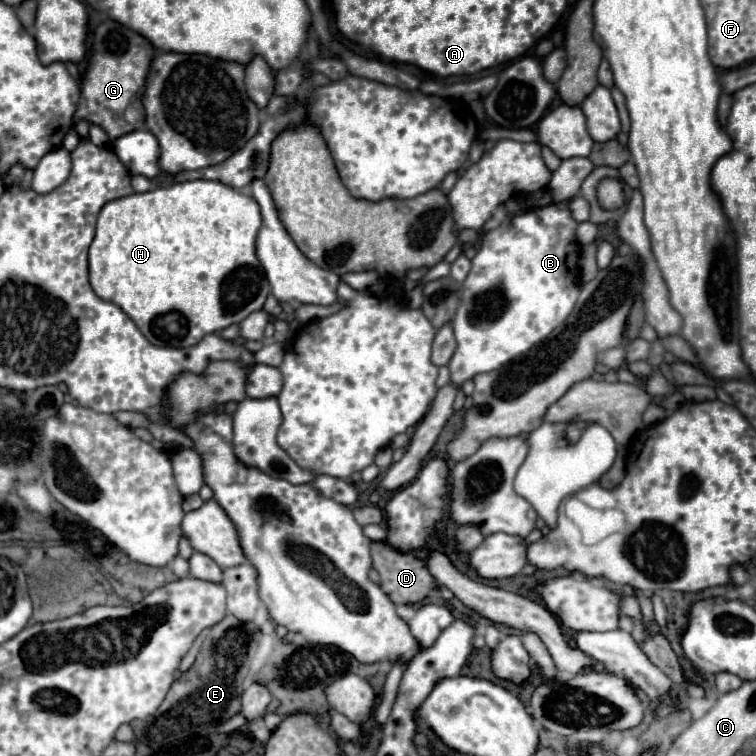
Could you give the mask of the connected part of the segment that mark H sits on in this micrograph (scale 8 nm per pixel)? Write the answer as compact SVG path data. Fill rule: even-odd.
M198 179L198 181L170 183L170 185L160 185L146 193L132 193L128 197L114 199L102 207L102 211L97 217L96 237L90 245L90 257L88 257L90 259L90 285L100 299L116 303L136 323L136 327L142 331L142 335L150 343L166 345L166 347L192 347L204 335L218 333L230 325L236 325L242 319L246 319L250 313L260 311L264 307L264 301L270 293L270 285L268 285L268 279L256 257L256 235L258 235L260 225L262 225L262 215L260 215L260 207L258 207L256 199L250 195L238 193L236 189L232 189L230 185L224 185L220 181Z

